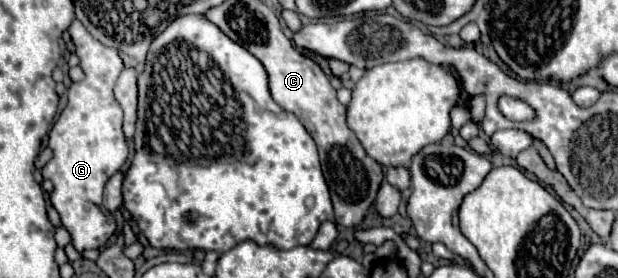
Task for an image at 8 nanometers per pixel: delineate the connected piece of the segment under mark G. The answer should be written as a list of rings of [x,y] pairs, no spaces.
[[[74,20],[68,32],[72,36],[72,42],[76,46],[76,56],[80,58],[80,66],[86,76],[82,82],[76,82],[68,88],[68,104],[50,130],[50,148],[54,150],[54,156],[42,168],[42,176],[52,180],[54,184],[54,192],[50,196],[52,206],[58,210],[64,228],[70,232],[72,244],[76,246],[78,252],[82,252],[92,248],[104,248],[104,244],[116,230],[114,216],[102,206],[102,192],[110,176],[114,176],[122,168],[122,164],[128,160],[128,144],[122,132],[122,108],[114,98],[114,84],[124,68],[124,62],[116,48],[108,48],[102,42],[98,42],[80,20]]]

